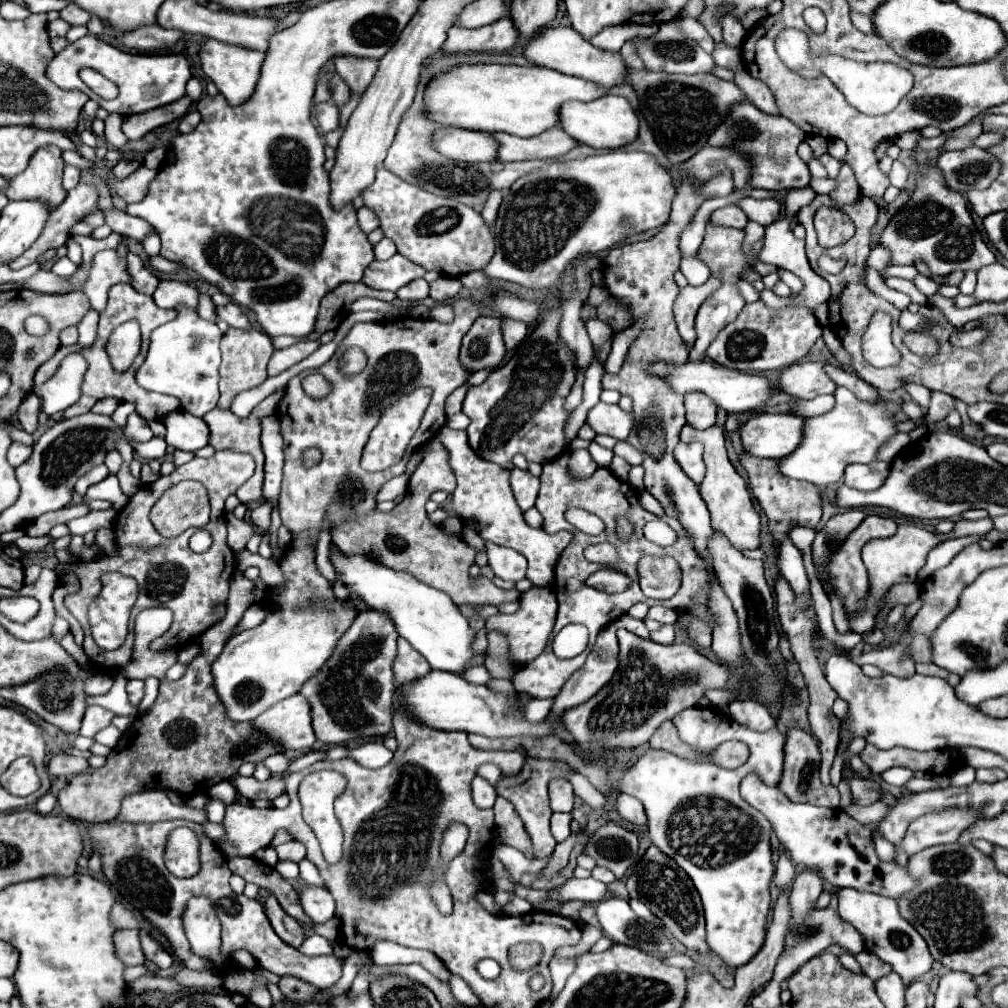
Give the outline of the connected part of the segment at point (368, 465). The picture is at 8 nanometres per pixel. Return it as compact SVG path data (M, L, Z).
M418 388L412 394L406 394L406 396L398 398L394 404L390 404L390 408L386 408L382 412L380 422L372 430L370 440L368 440L368 444L364 448L364 454L362 454L362 468L364 470L386 470L386 468L398 464L398 460L402 460L402 456L406 452L406 446L412 440L414 432L418 430L420 420L422 420L424 412L430 404L430 396L432 396L430 388Z

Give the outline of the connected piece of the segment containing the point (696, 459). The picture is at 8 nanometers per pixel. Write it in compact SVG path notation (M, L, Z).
M680 442L674 448L674 458L680 464L680 468L686 472L688 478L692 478L696 484L702 482L702 478L706 474L706 466L704 466L704 460L702 460L702 444Z

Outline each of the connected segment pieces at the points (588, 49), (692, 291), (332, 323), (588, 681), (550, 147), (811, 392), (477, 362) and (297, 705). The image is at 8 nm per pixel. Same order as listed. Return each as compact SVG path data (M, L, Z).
M564 26L542 30L542 34L534 36L528 42L524 56L538 66L546 66L546 68L558 70L562 74L578 76L584 80L594 80L596 84L600 84L604 88L624 84L626 74L628 74L628 66L624 64L620 52L602 52L600 48L594 48L588 40L584 40L578 32L574 32L574 28L564 28Z
M708 278L706 284L702 286L686 286L680 290L678 300L674 302L674 318L678 324L678 332L682 340L688 344L694 344L696 340L696 330L694 330L694 318L700 308L700 304L720 286L720 280Z
M346 282L346 284L340 284L338 288L334 288L332 292L328 292L322 298L316 332L324 334L328 330L336 330L340 326L340 322L346 318L346 314L350 312L352 302L358 300L358 298L362 298L362 296L378 298L378 300L384 300L384 302L394 302L394 298L396 298L394 292L372 290L364 282L356 282L356 284L348 284Z
M608 624L596 638L592 652L588 654L580 676L572 676L564 684L564 692L556 696L550 716L560 718L568 708L590 700L602 686L606 686L618 668L618 640L616 626Z
M550 128L532 138L520 138L512 134L494 134L494 138L500 142L500 160L504 162L558 158L580 146L580 142L566 134L562 128Z
M804 362L782 370L780 390L794 398L810 400L820 394L834 394L836 384L824 372L824 362Z
M480 316L462 340L460 362L468 372L498 368L506 354L502 340L500 320L492 316Z
M294 694L274 704L264 714L260 714L254 724L272 740L278 740L284 750L312 748L316 742L310 718L310 702L302 694Z

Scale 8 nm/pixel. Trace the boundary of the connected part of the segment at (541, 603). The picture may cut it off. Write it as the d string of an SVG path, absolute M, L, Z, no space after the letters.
M538 586L524 592L520 598L520 604L522 604L522 608L516 614L496 614L496 616L488 618L486 630L502 630L510 642L512 662L518 662L520 666L524 666L526 662L534 660L542 652L542 648L546 646L546 640L552 632L550 628L556 622L558 604L556 604L556 596L554 596L552 588L538 588Z

